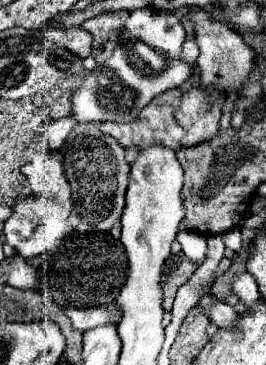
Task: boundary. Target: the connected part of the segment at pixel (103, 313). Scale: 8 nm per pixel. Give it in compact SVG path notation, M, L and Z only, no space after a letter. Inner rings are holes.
M113 302L109 306L97 306L97 308L87 308L87 310L67 308L65 314L69 316L75 330L85 332L85 330L91 330L91 328L97 328L97 326L117 324L123 316L123 310L117 302Z

